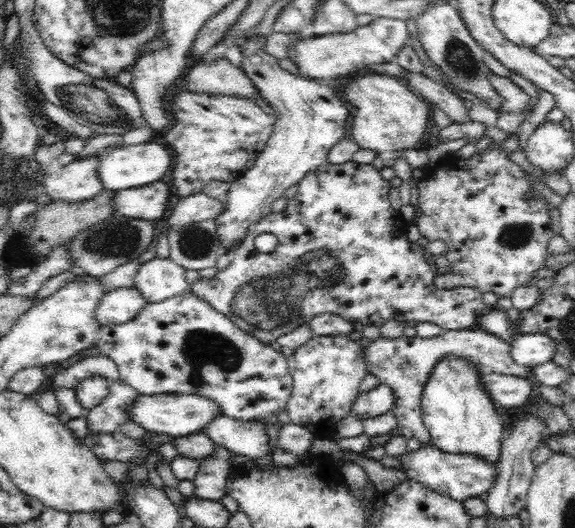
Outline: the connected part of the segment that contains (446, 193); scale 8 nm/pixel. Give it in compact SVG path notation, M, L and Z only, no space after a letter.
M492 140L486 149L475 150L469 158L454 155L443 158L417 181L416 188L422 212L416 225L421 237L429 242L441 240L447 245L444 255L449 261L449 273L436 276L437 288L471 288L481 294L493 292L510 298L514 288L528 285L533 272L544 266L547 244L554 236L546 200L525 196L531 184L523 177L523 169L497 148L496 141Z

